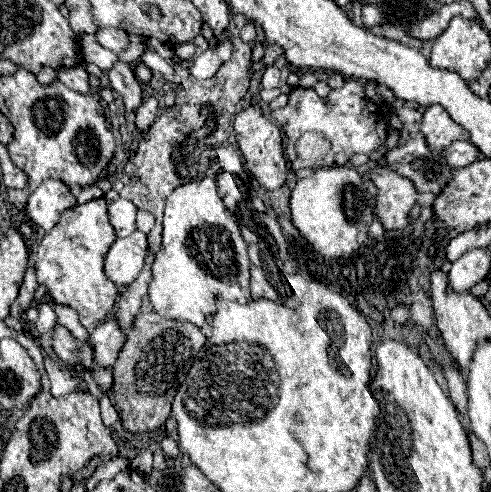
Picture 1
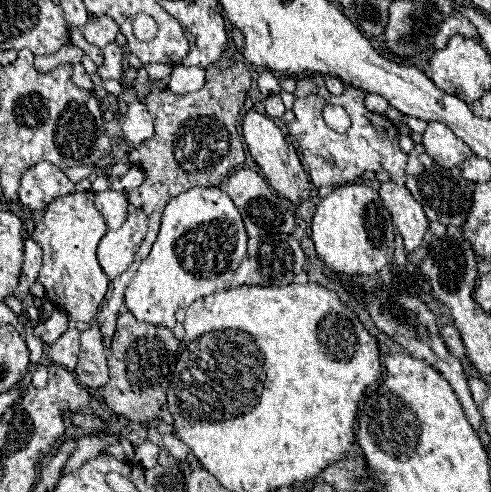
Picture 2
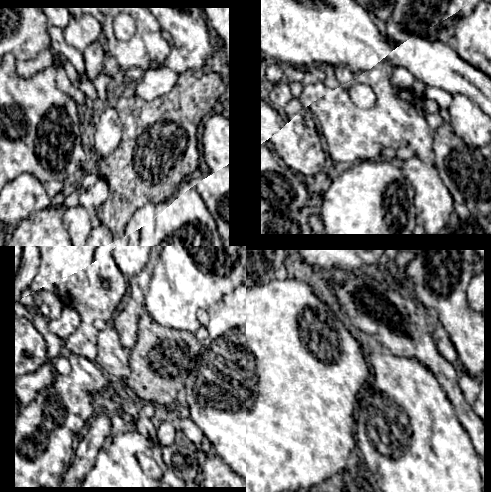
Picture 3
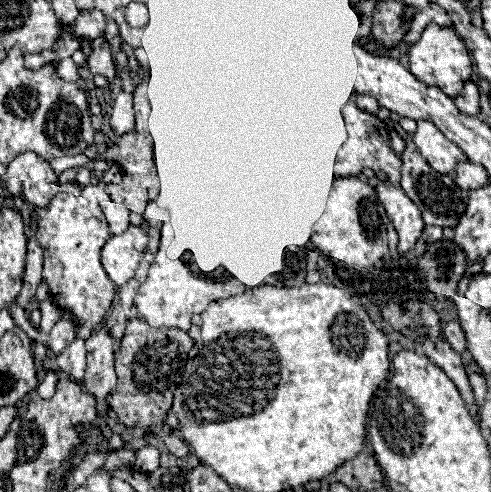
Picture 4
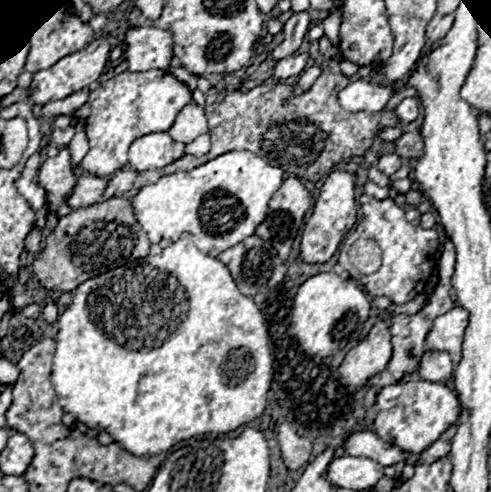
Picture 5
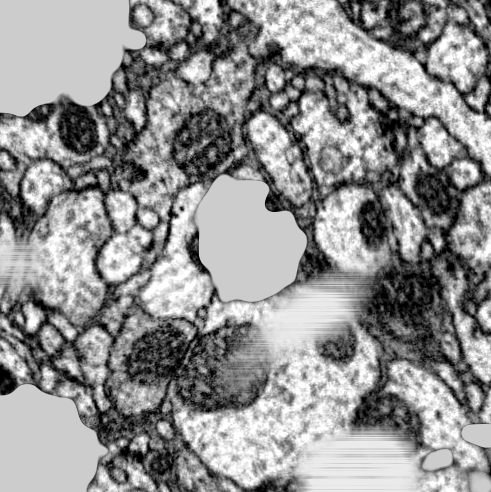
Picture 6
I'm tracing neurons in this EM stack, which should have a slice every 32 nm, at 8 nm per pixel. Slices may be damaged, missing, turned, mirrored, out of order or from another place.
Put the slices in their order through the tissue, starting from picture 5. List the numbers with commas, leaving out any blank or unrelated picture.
5, 1, 6, 4, 2, 3

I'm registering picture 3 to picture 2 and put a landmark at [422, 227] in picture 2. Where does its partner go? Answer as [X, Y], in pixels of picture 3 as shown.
[447, 209]

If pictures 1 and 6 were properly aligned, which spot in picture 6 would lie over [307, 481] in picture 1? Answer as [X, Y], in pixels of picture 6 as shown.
[289, 461]

